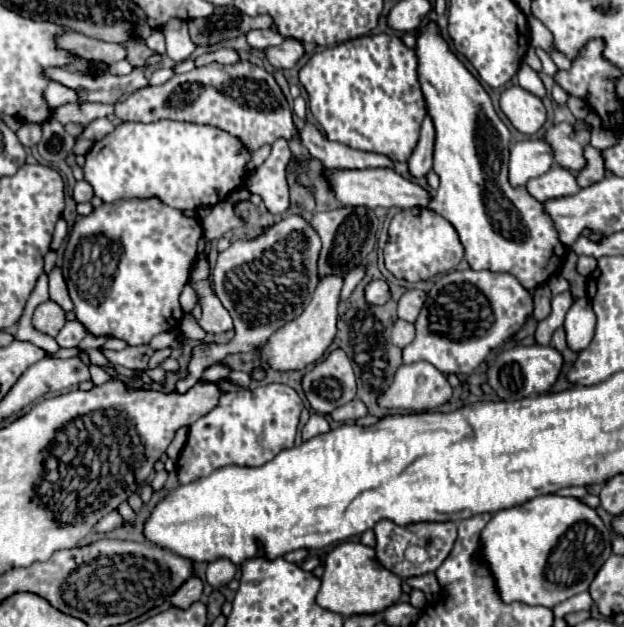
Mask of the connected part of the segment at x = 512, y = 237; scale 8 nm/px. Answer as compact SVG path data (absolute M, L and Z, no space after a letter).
M428 21L420 27L416 37L416 57L418 57L418 79L426 99L426 109L434 121L436 141L434 141L434 171L440 177L440 187L430 201L428 209L442 215L456 229L460 243L466 251L466 261L472 269L488 269L514 275L528 291L534 291L540 283L546 283L554 275L566 257L566 247L558 241L558 233L544 213L540 201L536 201L526 189L514 189L508 183L508 147L510 131L500 121L494 111L492 99L480 81L462 65L462 61L452 53L436 21Z

